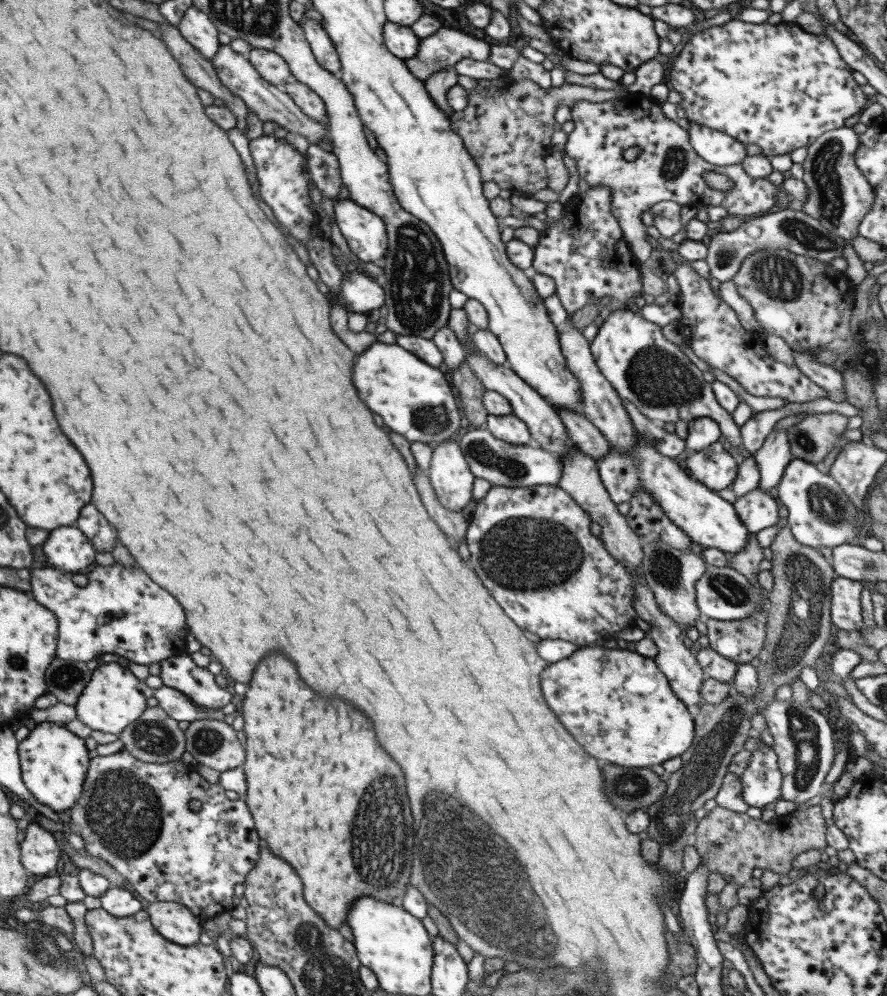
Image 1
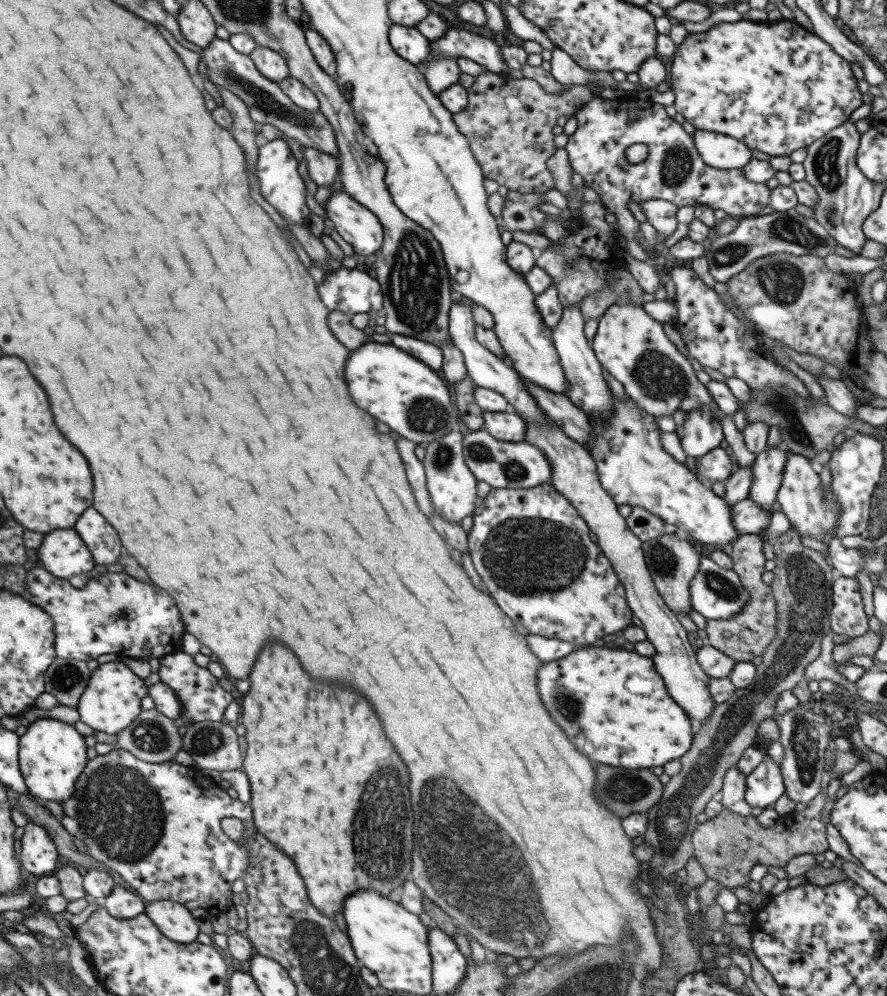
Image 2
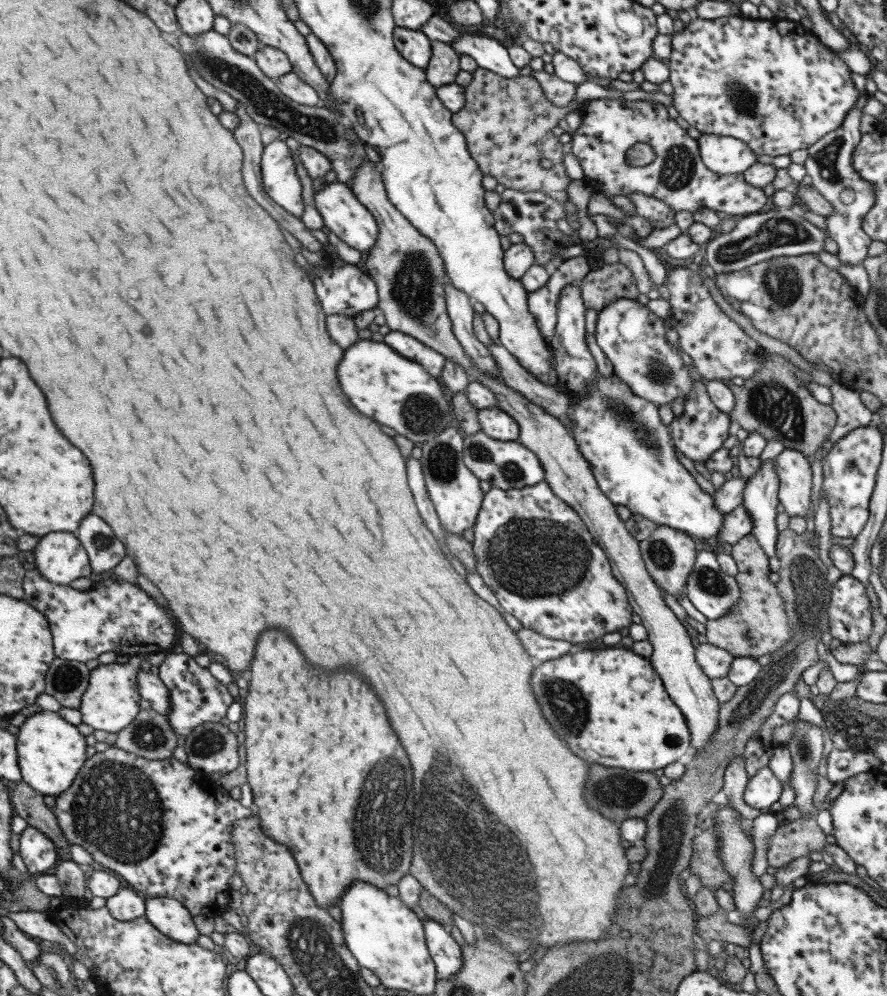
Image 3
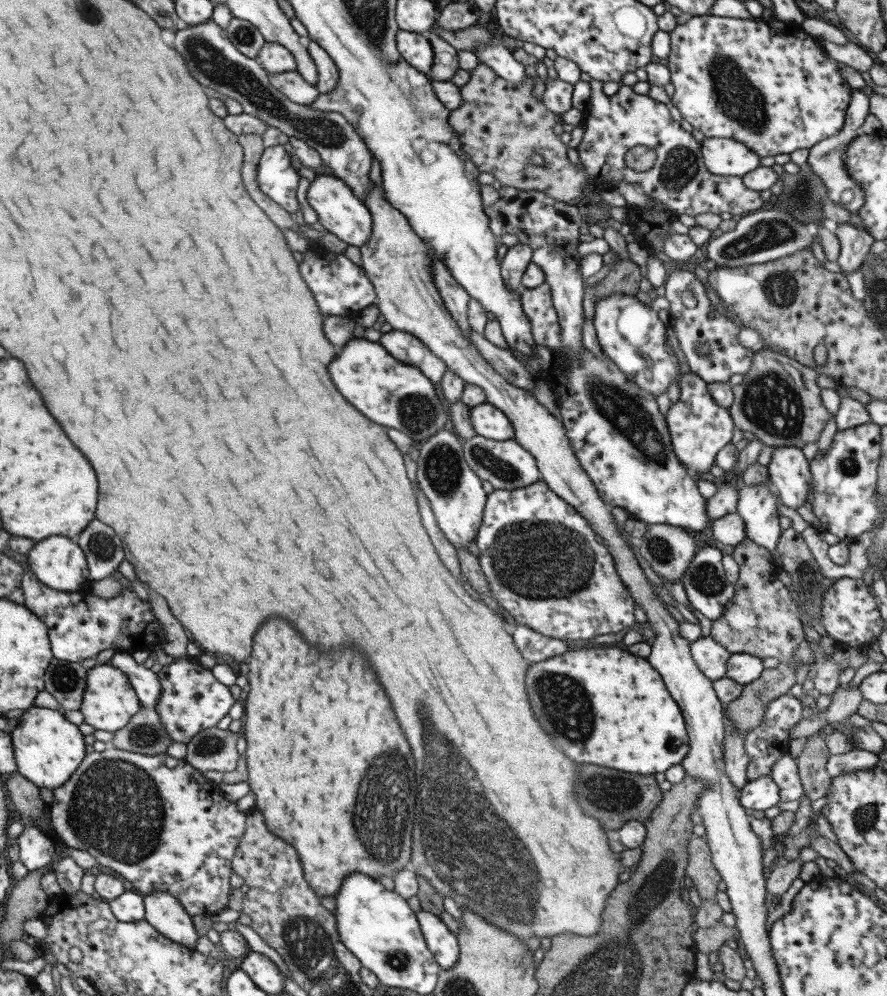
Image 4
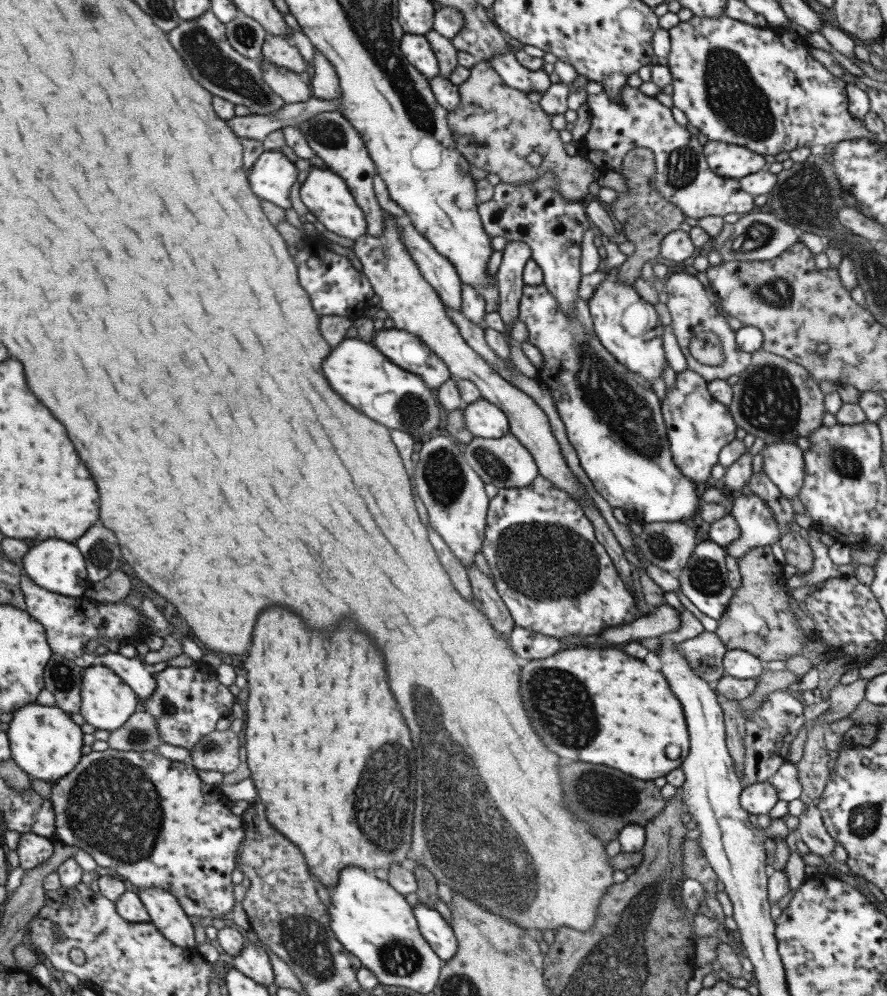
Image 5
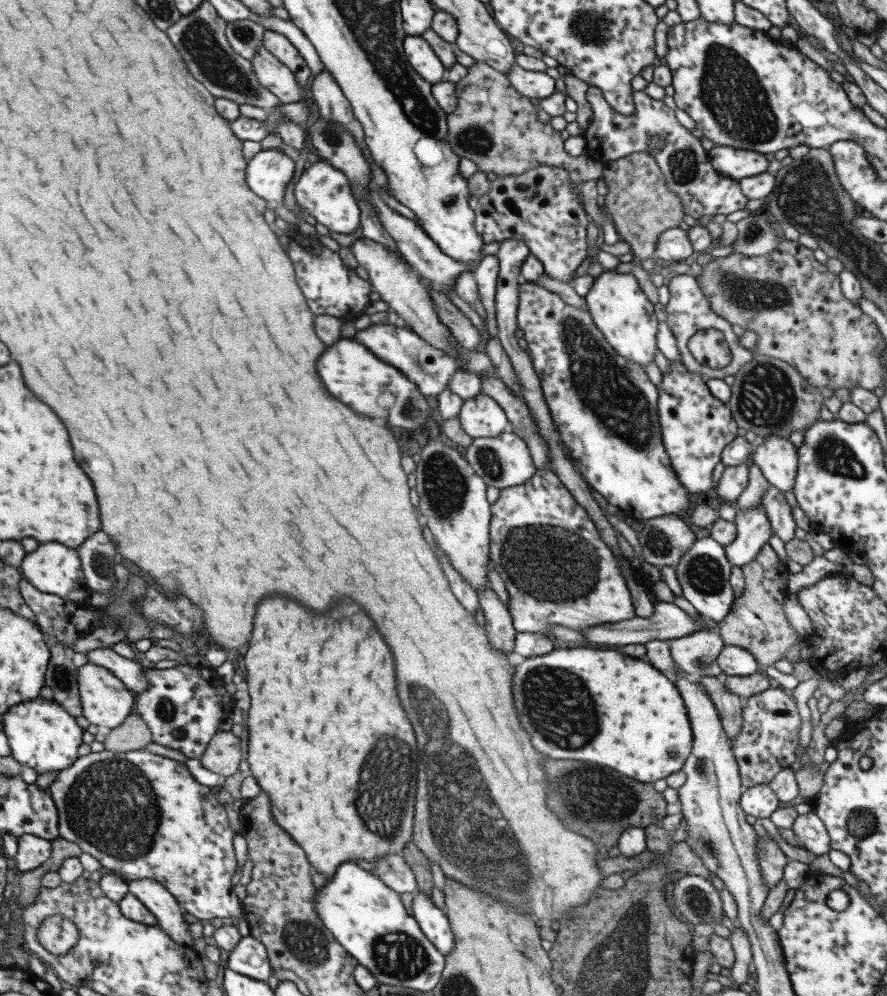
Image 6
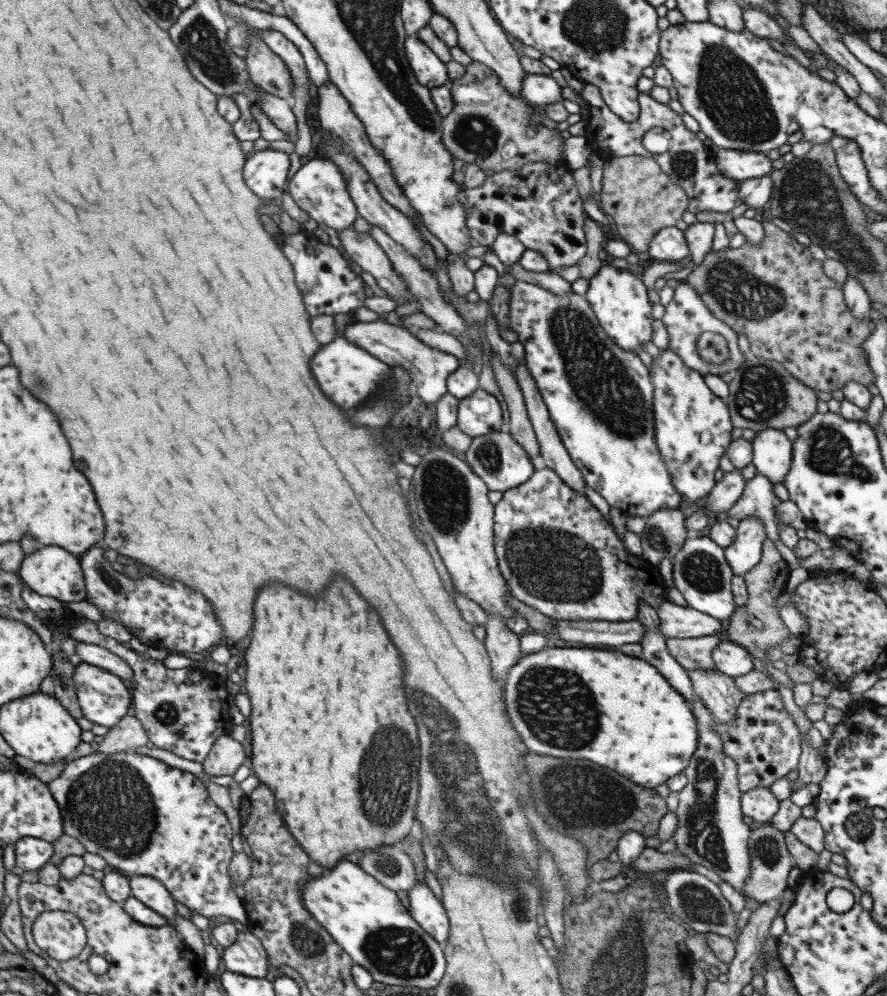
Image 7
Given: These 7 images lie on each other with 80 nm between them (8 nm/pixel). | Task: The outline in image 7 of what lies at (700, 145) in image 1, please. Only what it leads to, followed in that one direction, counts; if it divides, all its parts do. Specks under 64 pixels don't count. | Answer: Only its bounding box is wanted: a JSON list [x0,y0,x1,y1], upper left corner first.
[713,148,773,181]

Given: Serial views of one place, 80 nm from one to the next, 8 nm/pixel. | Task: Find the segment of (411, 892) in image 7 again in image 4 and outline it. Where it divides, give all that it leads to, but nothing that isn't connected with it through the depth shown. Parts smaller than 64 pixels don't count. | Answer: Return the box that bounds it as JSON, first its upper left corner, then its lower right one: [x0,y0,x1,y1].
[415,912,458,970]

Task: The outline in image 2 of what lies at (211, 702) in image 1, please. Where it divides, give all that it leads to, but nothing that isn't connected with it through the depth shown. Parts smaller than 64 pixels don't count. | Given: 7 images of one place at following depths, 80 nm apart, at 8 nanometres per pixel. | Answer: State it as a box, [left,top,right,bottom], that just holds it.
[157,651,237,727]

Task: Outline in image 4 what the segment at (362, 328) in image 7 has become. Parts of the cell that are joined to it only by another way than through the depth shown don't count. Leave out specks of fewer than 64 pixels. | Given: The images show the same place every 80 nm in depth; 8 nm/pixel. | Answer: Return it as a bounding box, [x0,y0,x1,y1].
[377,330,446,385]

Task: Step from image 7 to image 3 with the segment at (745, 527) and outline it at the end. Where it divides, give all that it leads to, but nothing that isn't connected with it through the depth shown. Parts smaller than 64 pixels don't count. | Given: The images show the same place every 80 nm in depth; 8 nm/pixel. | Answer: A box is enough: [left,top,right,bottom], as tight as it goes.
[741,460,778,557]

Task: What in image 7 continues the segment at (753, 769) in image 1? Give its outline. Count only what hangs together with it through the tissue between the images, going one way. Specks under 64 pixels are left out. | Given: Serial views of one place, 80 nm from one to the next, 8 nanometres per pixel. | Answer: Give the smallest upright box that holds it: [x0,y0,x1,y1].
[740,788,778,823]

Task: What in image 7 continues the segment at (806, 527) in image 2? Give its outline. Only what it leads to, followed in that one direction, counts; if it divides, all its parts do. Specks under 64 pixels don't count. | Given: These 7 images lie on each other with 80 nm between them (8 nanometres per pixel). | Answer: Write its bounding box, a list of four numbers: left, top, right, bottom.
[750,427,792,483]

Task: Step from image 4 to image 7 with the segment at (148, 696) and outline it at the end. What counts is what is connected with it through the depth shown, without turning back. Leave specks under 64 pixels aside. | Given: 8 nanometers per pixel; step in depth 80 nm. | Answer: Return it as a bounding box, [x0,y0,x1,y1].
[74,641,132,684]

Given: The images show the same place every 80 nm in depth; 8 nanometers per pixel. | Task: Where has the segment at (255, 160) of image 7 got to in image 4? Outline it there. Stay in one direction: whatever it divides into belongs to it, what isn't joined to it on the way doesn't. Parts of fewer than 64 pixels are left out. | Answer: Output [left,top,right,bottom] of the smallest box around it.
[255,145,299,214]

